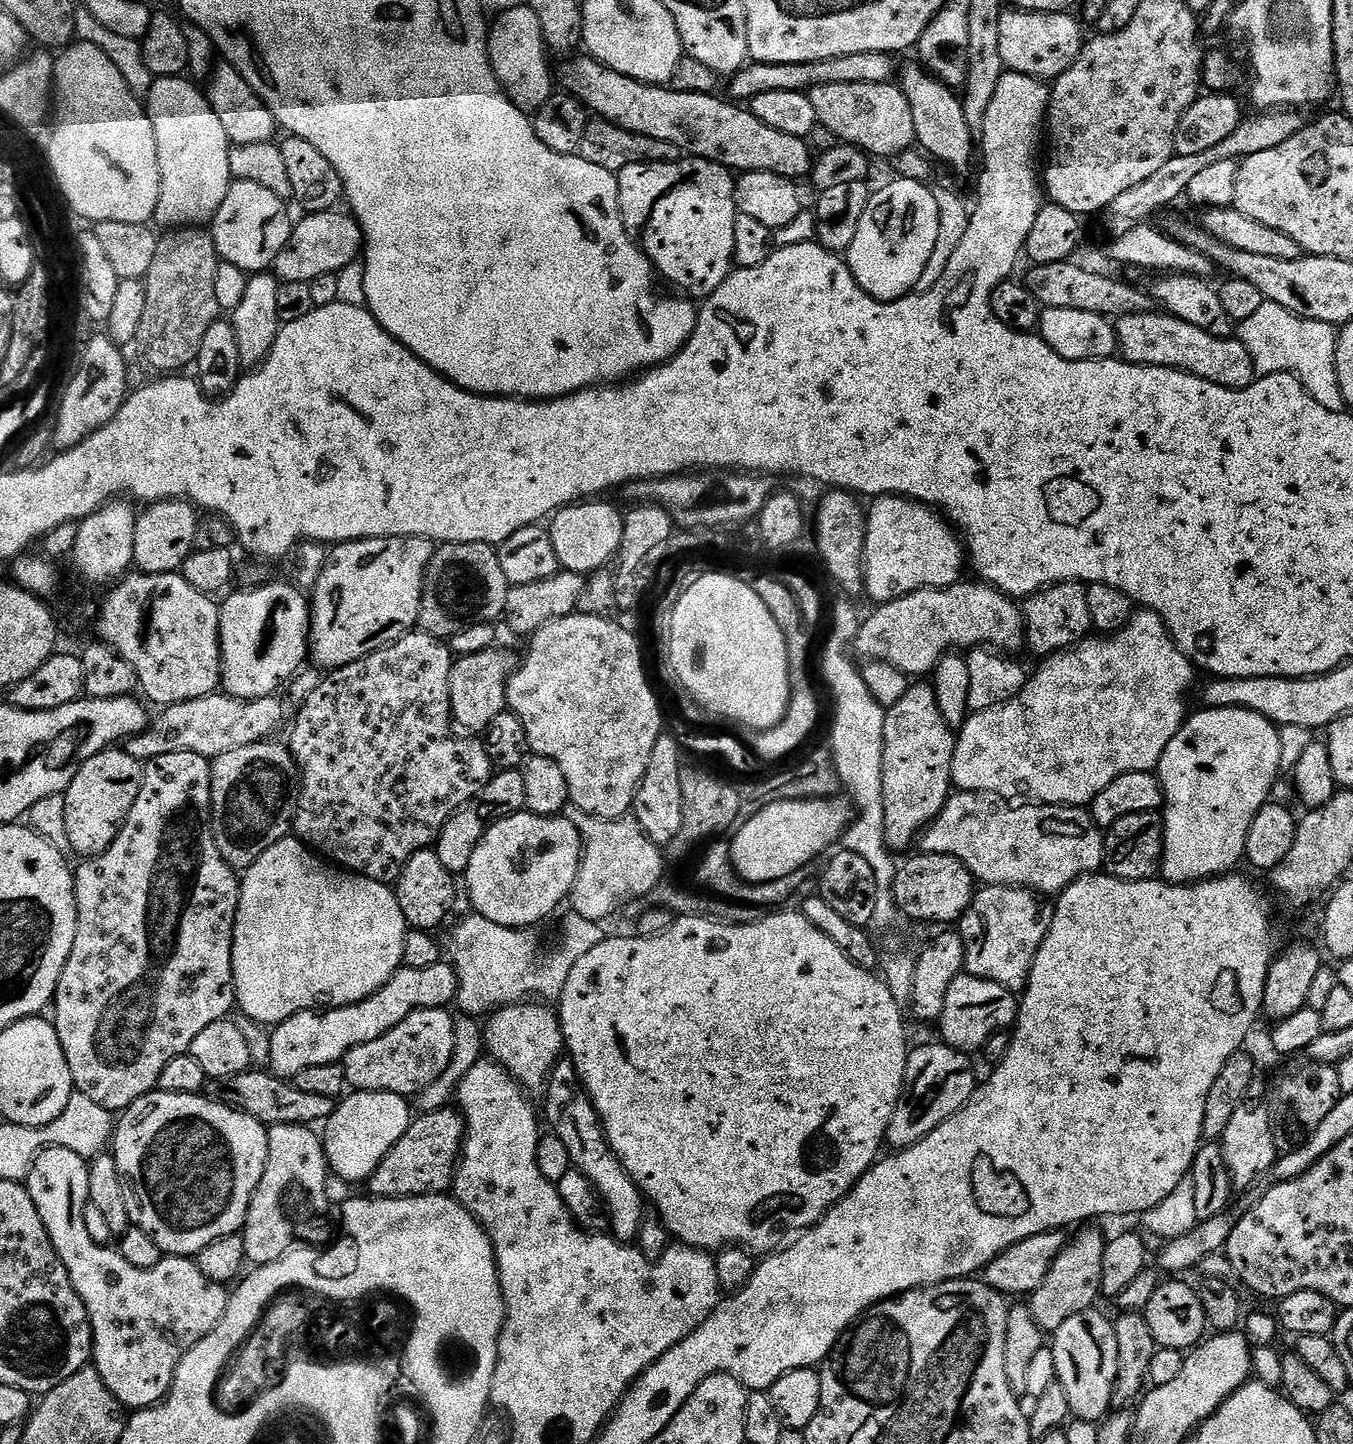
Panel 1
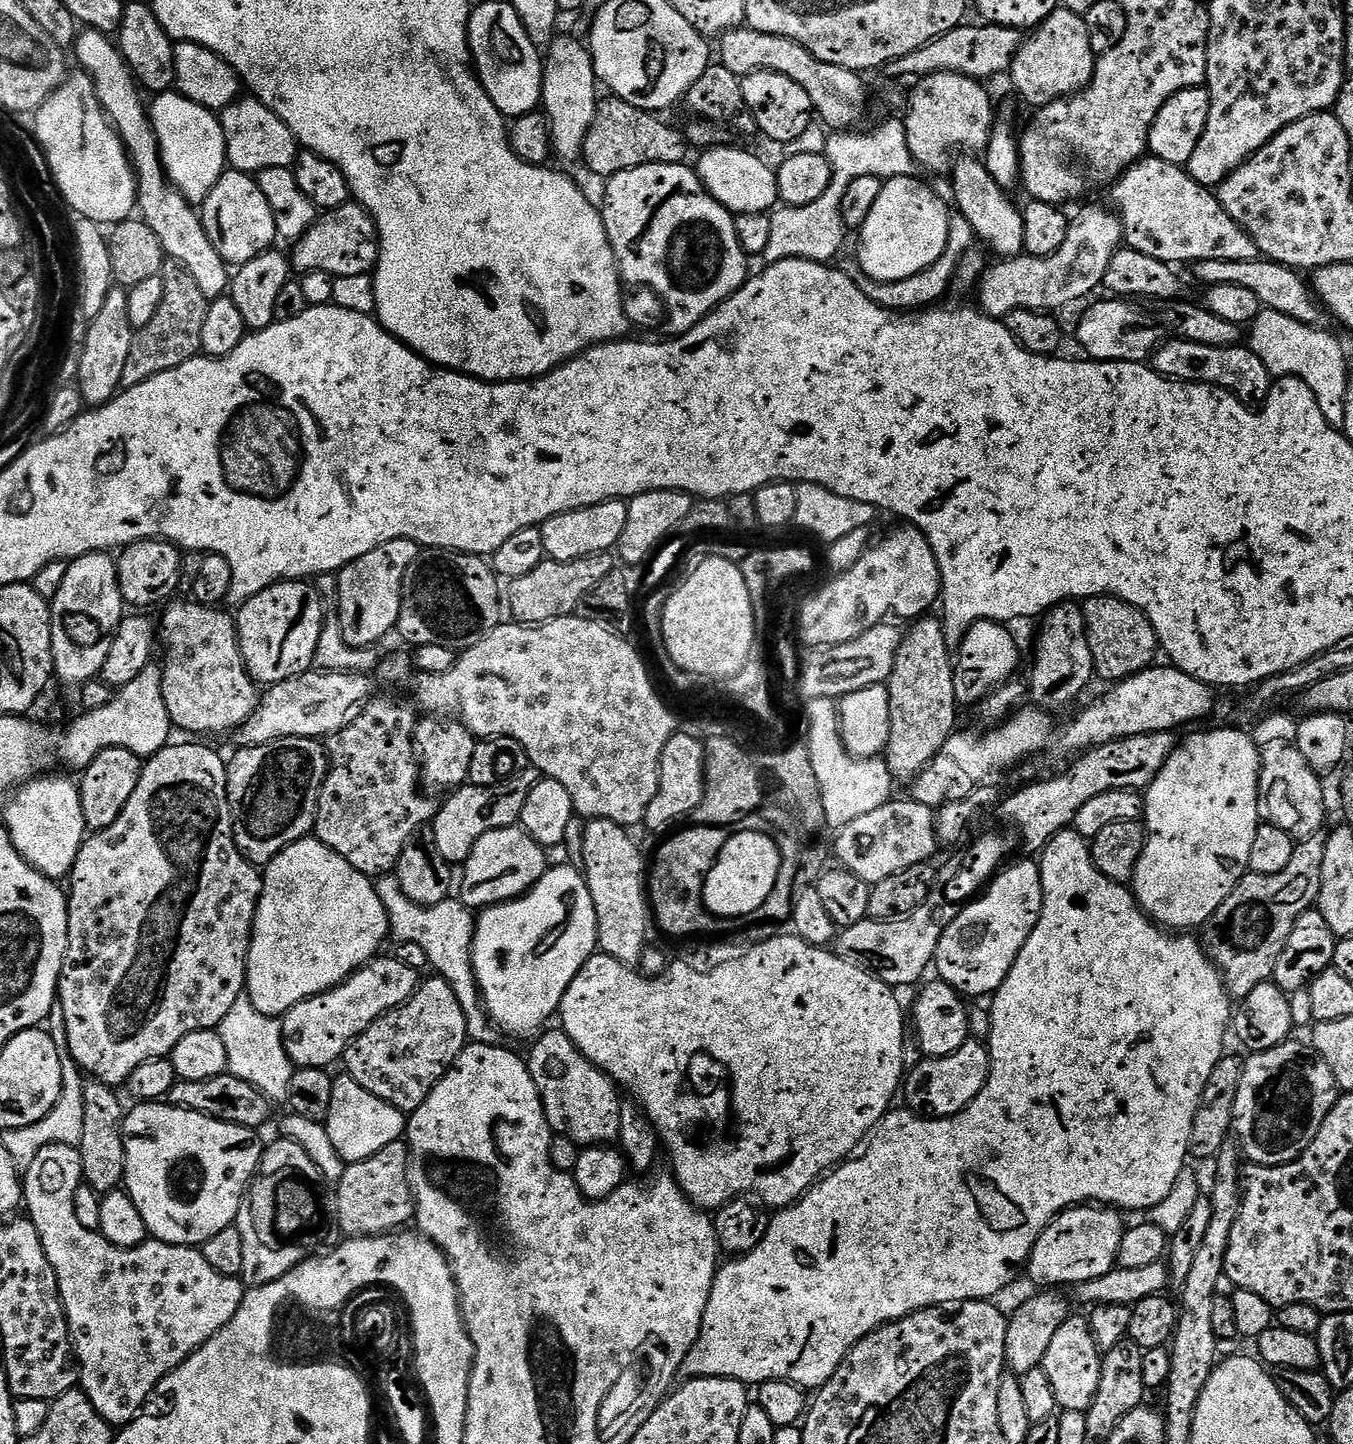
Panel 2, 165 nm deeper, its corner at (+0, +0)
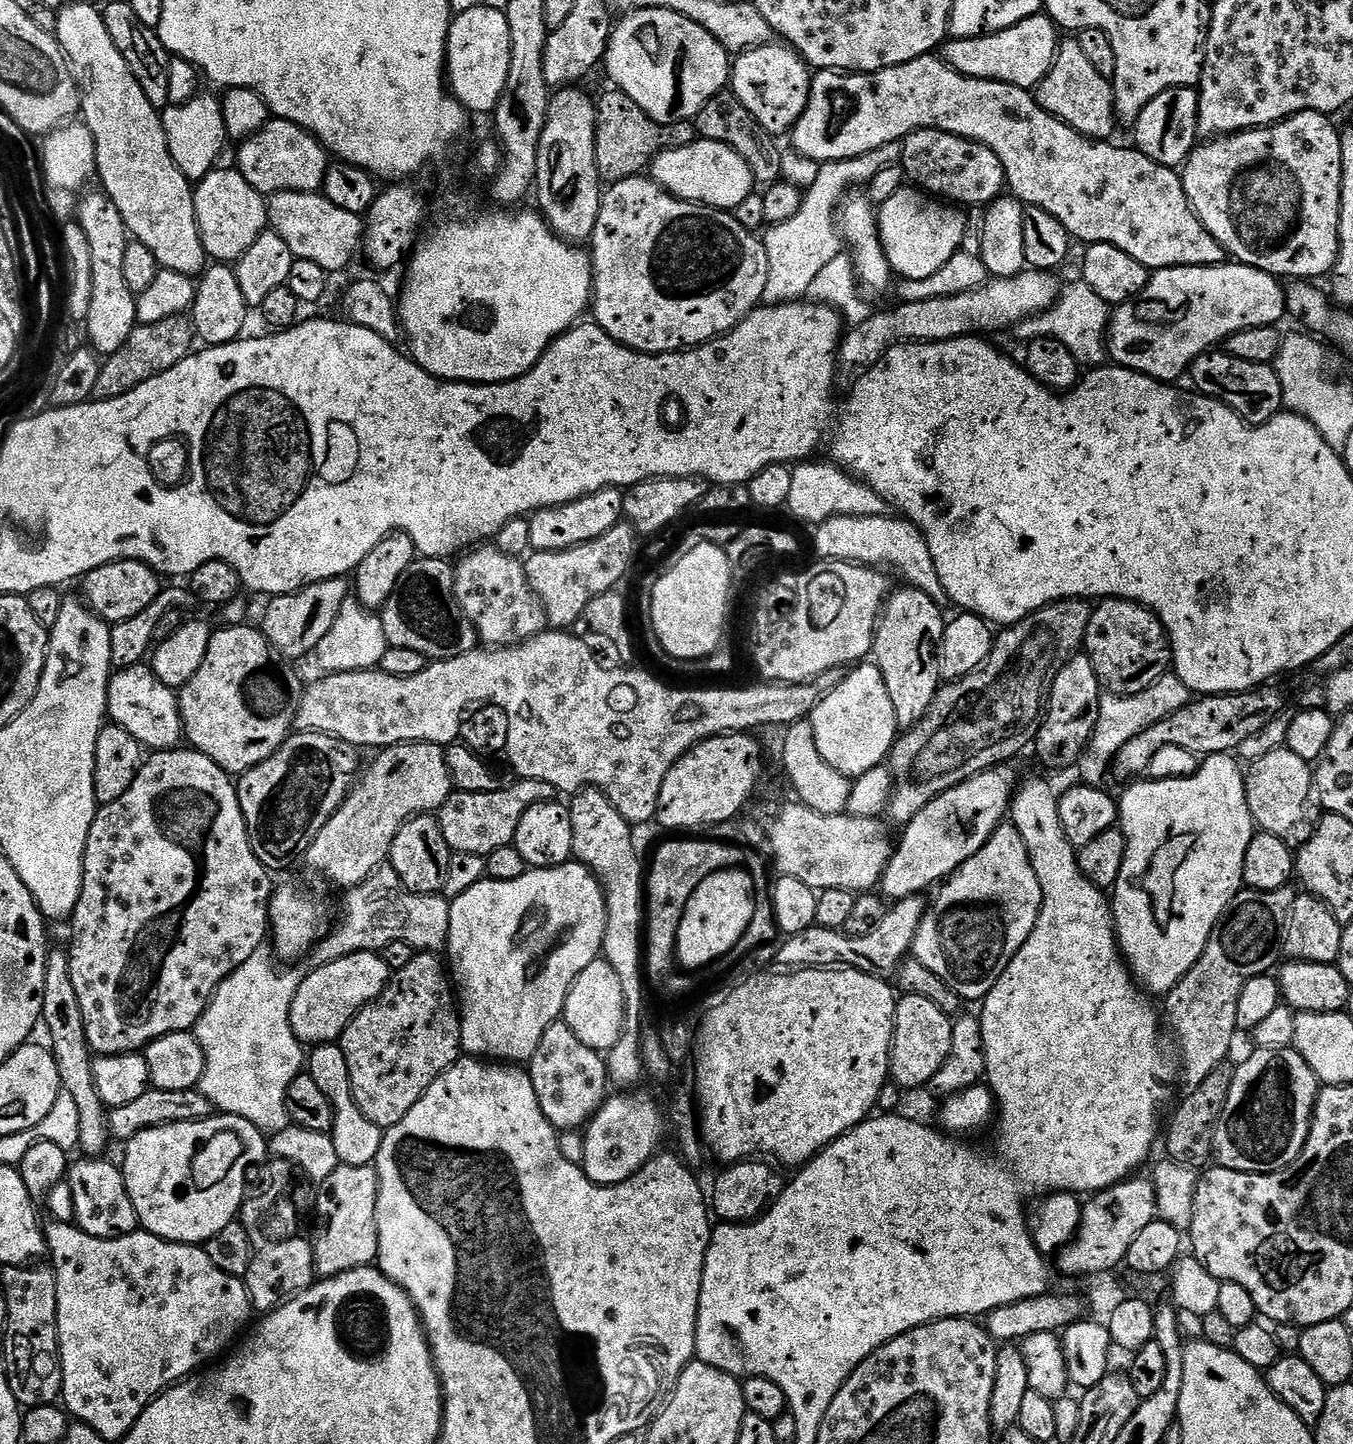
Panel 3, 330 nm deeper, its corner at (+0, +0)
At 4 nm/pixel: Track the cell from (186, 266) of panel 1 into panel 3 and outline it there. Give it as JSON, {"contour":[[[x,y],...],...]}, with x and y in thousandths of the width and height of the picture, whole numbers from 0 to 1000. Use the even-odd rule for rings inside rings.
{"contour":[[[138,218],[123,220],[123,223],[104,224],[98,229],[96,234],[93,234],[93,240],[90,240],[90,242],[87,242],[75,251],[68,276],[87,276],[99,270],[99,267],[105,267],[105,265],[132,253],[132,251],[142,246],[143,243],[143,231],[141,221]]]}

